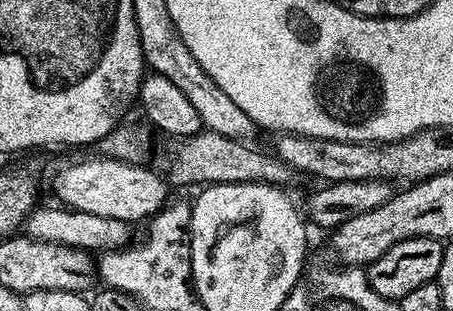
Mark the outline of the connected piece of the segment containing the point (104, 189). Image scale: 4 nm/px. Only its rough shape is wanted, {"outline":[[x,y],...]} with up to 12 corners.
{"outline":[[75,160],[55,176],[64,208],[145,222],[168,203],[151,166]]}

